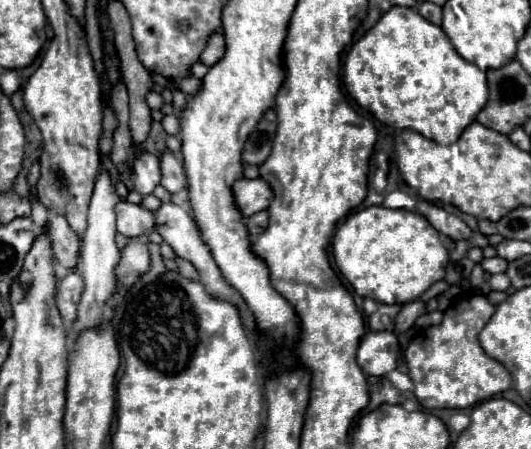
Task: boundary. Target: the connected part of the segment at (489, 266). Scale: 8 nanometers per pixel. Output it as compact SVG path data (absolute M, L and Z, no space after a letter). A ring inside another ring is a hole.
M490 257L490 259L484 259L482 261L482 267L484 271L488 271L490 275L492 273L504 273L508 269L508 261L502 259L502 257Z

